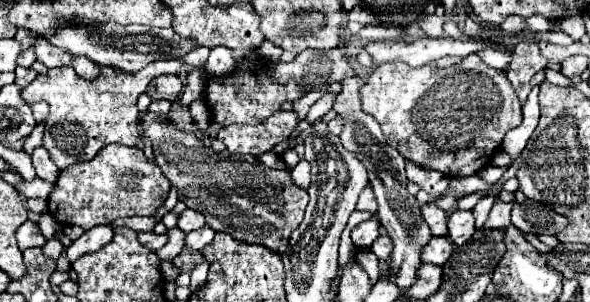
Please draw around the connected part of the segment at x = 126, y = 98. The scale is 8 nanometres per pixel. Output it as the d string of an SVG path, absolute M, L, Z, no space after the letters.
M182 59L156 61L144 67L138 73L124 73L122 69L104 67L104 73L98 79L86 81L72 67L56 67L46 75L38 75L28 87L22 89L26 103L44 99L50 105L44 133L44 149L50 153L54 165L62 171L68 165L90 161L94 155L110 145L136 145L138 143L138 125L136 125L136 101L138 95L146 91L148 83L162 73L180 73L184 67Z

